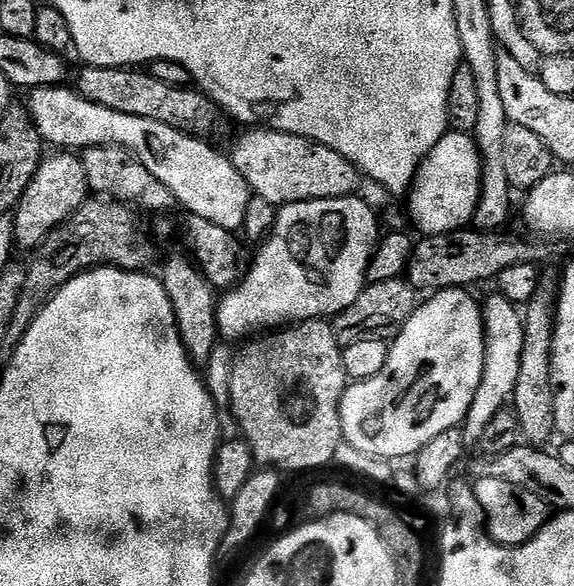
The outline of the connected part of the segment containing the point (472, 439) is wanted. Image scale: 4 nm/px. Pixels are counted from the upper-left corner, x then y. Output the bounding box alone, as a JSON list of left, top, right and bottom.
[462,294,524,446]

